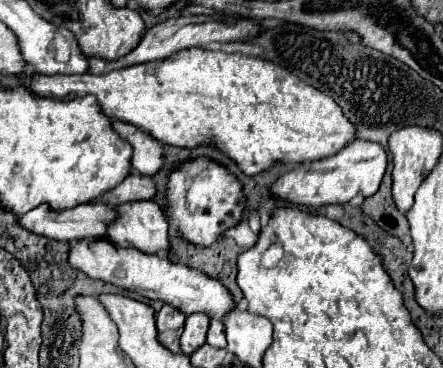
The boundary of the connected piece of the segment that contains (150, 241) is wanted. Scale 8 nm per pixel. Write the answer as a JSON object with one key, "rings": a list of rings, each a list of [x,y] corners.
{"rings":[[[133,202],[117,206],[117,220],[107,230],[107,240],[115,246],[137,248],[145,254],[159,254],[169,250],[169,234],[167,234],[167,218],[157,202]]]}

